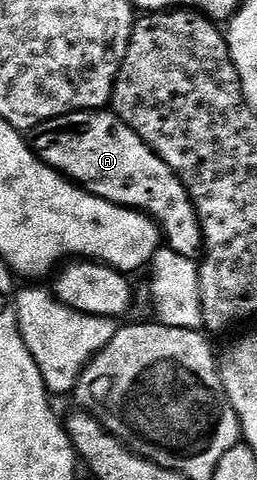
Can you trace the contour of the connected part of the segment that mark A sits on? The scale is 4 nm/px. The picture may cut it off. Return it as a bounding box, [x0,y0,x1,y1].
[31,112,205,260]

